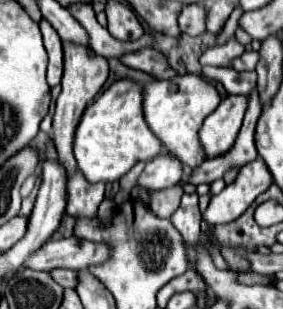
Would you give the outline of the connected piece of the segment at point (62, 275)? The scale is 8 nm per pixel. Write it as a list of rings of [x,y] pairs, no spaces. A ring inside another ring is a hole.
[[[52,269],[48,271],[52,275],[52,279],[62,285],[62,287],[76,287],[76,273],[72,269]]]

